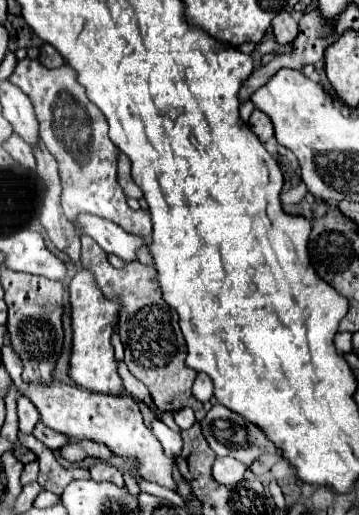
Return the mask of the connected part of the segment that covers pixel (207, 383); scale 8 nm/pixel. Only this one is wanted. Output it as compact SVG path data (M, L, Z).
M199 373L197 375L197 379L195 379L195 383L193 383L193 395L201 401L201 403L205 403L205 401L211 401L213 399L213 383L211 383L211 377L209 375L205 375L205 373Z

